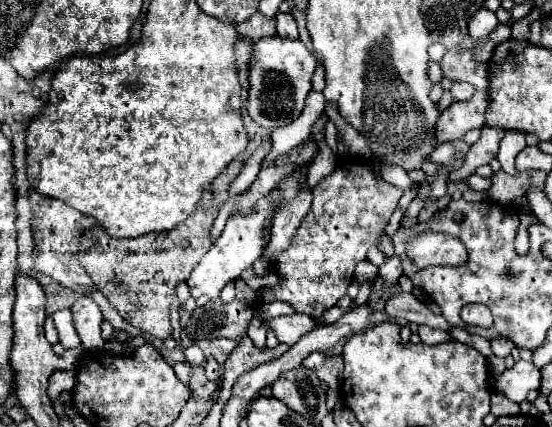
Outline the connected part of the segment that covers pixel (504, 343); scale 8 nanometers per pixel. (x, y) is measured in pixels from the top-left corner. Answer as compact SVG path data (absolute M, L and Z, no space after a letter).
M495 337L495 339L491 339L491 349L493 349L493 353L497 355L497 357L507 357L507 355L511 355L511 349L513 349L515 345L511 343L511 339L507 339L507 337Z

